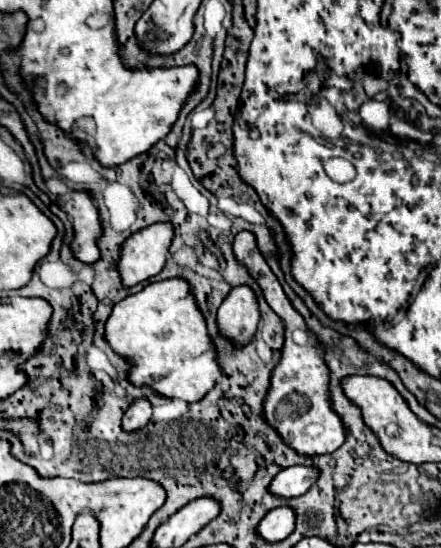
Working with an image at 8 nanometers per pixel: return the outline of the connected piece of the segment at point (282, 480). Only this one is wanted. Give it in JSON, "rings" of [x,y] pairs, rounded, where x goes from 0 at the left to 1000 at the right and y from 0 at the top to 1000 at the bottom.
{"rings":[[[689,849],[649,852],[612,878],[608,900],[639,907],[639,911],[680,907],[707,889],[712,878],[717,878],[717,856],[712,852],[689,852]]]}

